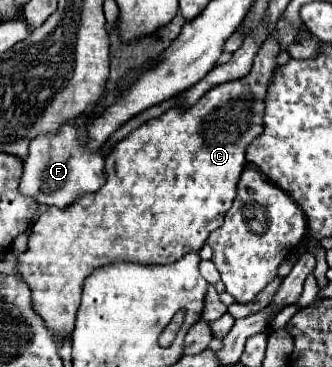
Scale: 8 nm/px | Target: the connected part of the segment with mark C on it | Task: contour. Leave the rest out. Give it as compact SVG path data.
M269 36L255 62L253 62L253 68L247 76L243 78L237 78L237 80L231 80L231 82L225 82L225 84L219 84L215 88L211 88L195 106L189 106L189 108L169 108L165 114L161 114L159 118L153 118L153 120L147 120L145 124L141 124L139 128L135 128L129 136L125 136L121 142L117 142L113 146L113 150L109 152L109 158L107 158L107 166L109 166L109 178L105 182L105 186L99 190L99 192L93 192L93 194L81 194L73 204L69 204L67 208L57 208L57 206L49 206L33 224L31 228L31 234L29 234L29 246L27 246L27 252L21 254L17 258L19 262L19 274L29 282L29 286L33 286L33 304L37 306L37 312L41 314L41 318L45 318L45 324L51 328L51 330L57 330L57 338L63 338L67 334L71 334L73 330L73 324L75 324L75 316L77 316L77 310L79 310L79 302L81 302L81 290L83 290L83 282L85 278L91 274L91 270L95 270L97 266L103 266L105 262L113 262L113 260L131 260L131 262L145 262L145 264L169 264L169 262L175 262L179 258L183 258L185 254L189 252L199 252L201 246L205 244L207 240L207 234L217 230L225 218L225 212L231 208L231 202L237 194L237 182L247 166L247 158L245 158L245 150L247 146L251 144L251 140L255 140L261 132L263 132L263 116L265 116L265 98L267 98L267 88L273 80L273 74L277 70L277 56L281 52L281 42L275 38L275 36Z

